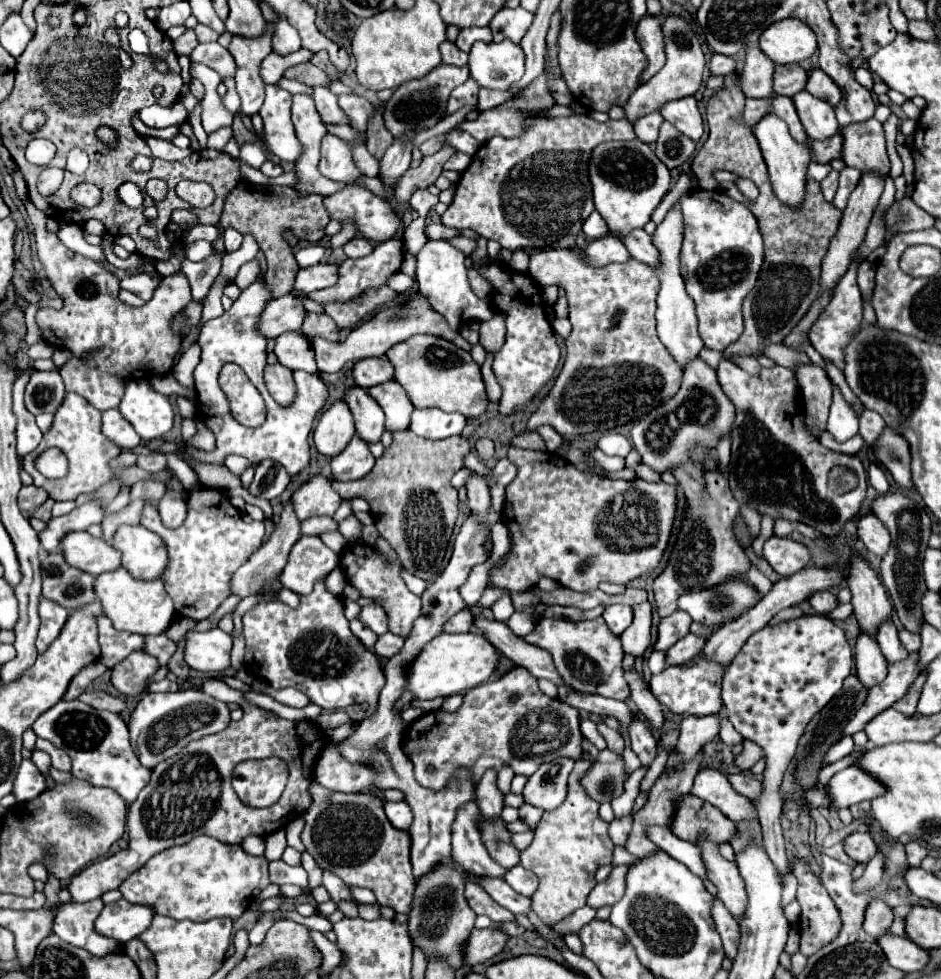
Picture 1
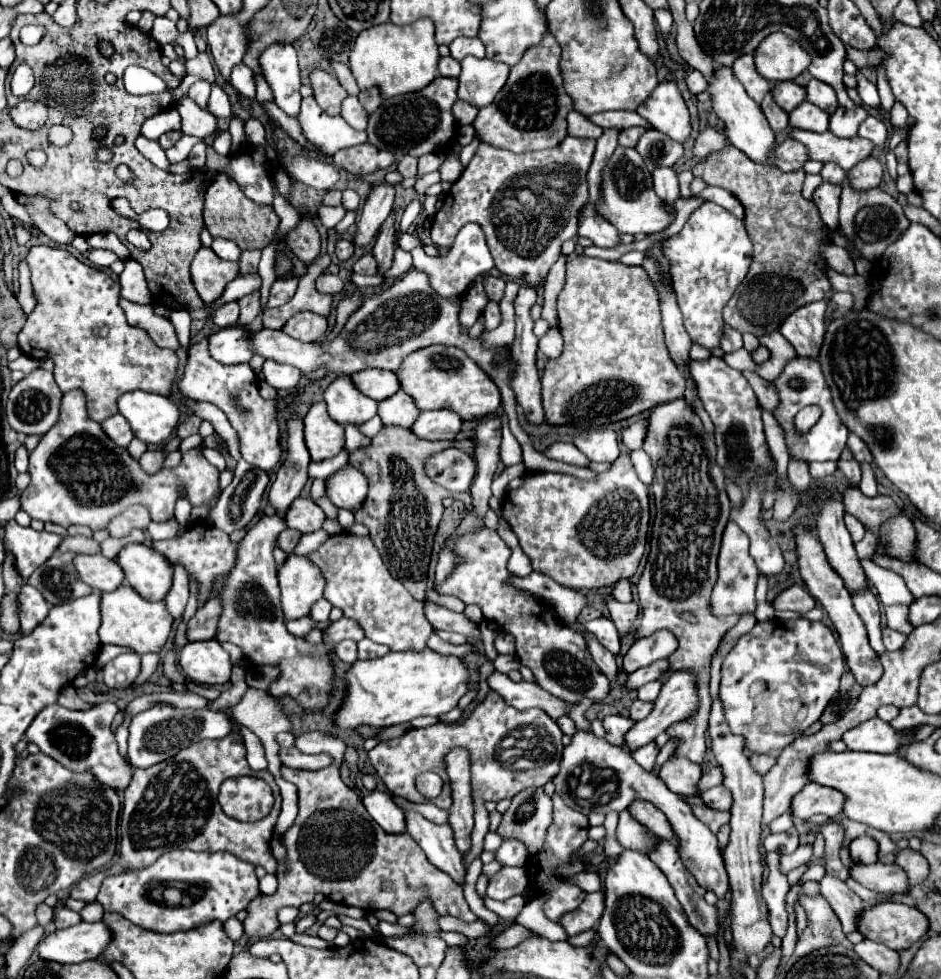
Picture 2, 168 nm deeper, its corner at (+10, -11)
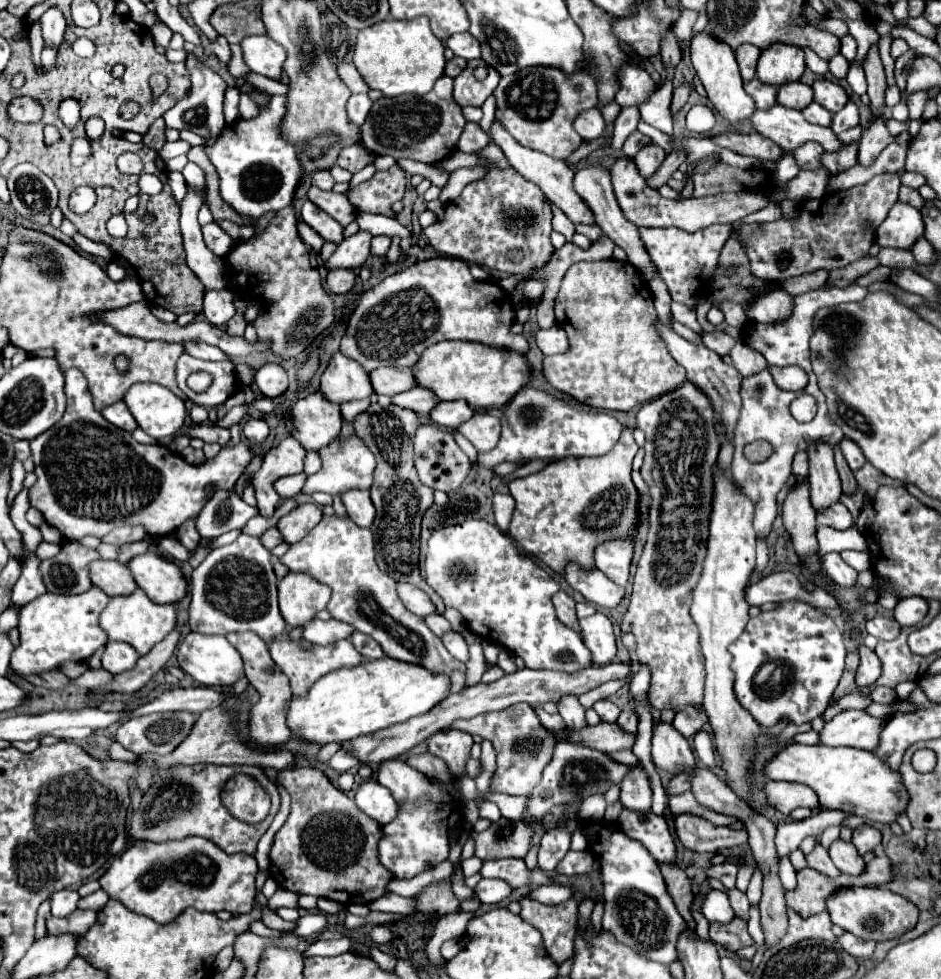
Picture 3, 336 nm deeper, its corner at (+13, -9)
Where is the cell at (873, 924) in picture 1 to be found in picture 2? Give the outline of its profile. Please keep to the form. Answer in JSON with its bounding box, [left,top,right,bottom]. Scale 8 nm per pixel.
[819,873,865,933]

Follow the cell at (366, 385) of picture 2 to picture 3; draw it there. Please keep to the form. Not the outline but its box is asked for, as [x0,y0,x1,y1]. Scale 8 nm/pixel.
[370,367,416,397]

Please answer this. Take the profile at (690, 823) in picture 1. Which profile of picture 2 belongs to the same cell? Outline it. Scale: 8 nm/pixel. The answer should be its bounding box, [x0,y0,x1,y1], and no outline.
[629,799,675,841]

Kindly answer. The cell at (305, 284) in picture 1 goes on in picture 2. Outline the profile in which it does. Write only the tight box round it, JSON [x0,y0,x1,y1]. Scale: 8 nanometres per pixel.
[315,273,343,295]

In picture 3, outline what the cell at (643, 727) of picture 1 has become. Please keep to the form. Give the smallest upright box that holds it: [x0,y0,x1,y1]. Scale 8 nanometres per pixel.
[594,699,620,723]

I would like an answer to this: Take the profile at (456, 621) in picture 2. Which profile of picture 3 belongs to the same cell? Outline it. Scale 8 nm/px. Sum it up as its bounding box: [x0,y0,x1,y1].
[398,581,434,617]

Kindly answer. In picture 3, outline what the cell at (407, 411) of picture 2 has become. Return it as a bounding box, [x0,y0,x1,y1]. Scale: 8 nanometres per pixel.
[392,387,438,413]

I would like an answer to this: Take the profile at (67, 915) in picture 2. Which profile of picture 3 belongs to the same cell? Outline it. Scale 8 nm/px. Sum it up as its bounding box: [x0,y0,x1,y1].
[50,889,78,917]

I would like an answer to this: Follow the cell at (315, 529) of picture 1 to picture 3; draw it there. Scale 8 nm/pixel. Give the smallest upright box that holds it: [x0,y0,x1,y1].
[260,527,282,549]

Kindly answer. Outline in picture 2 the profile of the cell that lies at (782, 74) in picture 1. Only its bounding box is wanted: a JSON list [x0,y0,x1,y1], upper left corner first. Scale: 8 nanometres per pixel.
[771,81,805,111]

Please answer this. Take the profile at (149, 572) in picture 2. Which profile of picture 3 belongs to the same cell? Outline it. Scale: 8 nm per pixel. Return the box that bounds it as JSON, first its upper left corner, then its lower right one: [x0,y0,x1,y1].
[128,551,188,603]

